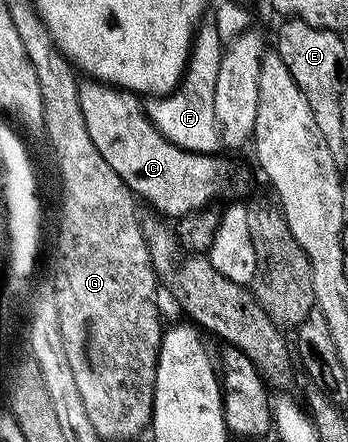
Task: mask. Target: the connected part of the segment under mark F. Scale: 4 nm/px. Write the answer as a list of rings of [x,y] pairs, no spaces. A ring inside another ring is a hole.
[[[213,22],[199,23],[190,50],[190,62],[181,84],[166,96],[151,99],[148,104],[150,121],[168,137],[171,142],[189,152],[213,153],[220,144],[220,132],[213,114],[213,91],[219,73],[224,45]]]

